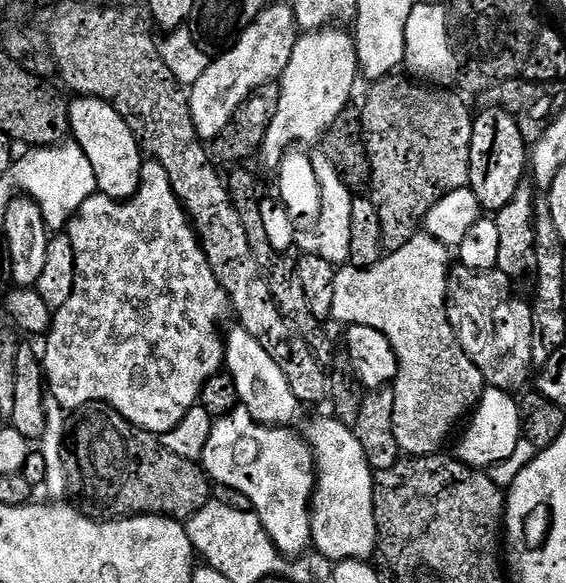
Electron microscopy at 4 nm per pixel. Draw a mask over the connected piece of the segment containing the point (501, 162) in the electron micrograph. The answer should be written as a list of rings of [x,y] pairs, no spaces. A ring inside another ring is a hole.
[[[502,106],[487,108],[473,120],[471,161],[469,162],[470,189],[477,194],[480,209],[499,212],[517,194],[529,168],[529,144],[523,139],[519,122],[513,113]]]

